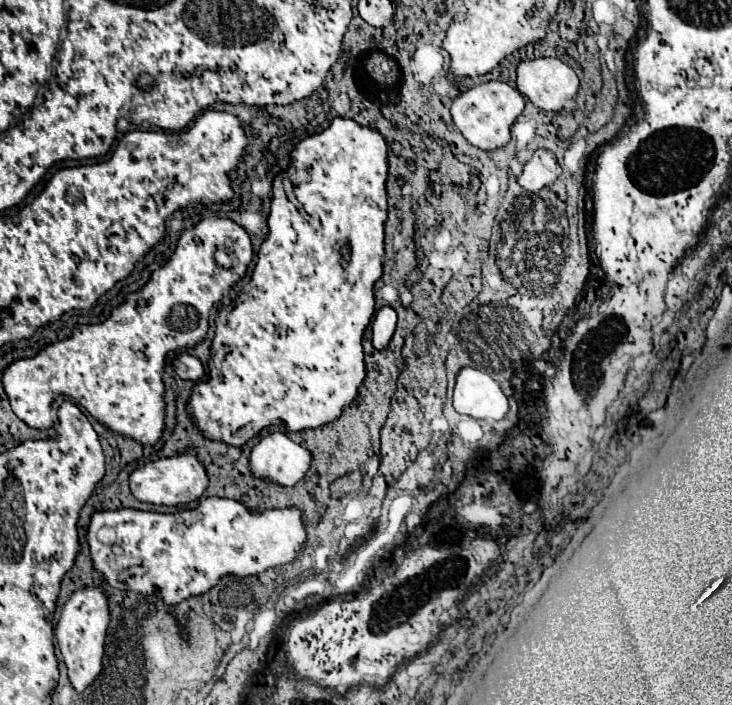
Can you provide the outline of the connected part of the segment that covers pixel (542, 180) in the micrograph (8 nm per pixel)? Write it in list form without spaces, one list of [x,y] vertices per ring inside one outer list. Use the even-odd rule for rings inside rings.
[[[541,148],[523,166],[523,172],[517,178],[517,182],[523,188],[527,188],[529,192],[539,192],[541,188],[553,184],[559,178],[559,174],[561,174],[561,166],[559,166],[555,154]]]

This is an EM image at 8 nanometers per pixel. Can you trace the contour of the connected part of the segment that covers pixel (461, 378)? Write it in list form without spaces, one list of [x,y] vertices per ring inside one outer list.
[[[461,368],[453,390],[453,408],[479,420],[501,420],[507,410],[507,396],[499,384],[485,372],[475,368]]]

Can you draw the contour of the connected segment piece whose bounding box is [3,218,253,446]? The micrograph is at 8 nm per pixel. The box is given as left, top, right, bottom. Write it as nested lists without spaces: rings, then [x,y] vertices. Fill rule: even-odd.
[[[205,218],[205,220],[201,220],[193,230],[187,230],[187,232],[181,234],[179,244],[177,244],[177,250],[175,250],[175,254],[171,256],[171,260],[169,260],[163,268],[159,268],[157,272],[153,272],[151,280],[143,286],[143,290],[129,294],[127,300],[125,300],[125,304],[121,304],[117,310],[113,310],[111,316],[109,316],[103,324],[97,324],[97,326],[77,326],[75,332],[73,332],[73,336],[71,336],[69,340],[63,340],[63,342],[57,342],[57,344],[45,346],[35,358],[31,358],[31,360],[17,360],[17,362],[13,362],[13,364],[5,370],[5,374],[3,374],[3,386],[5,386],[5,392],[7,392],[9,402],[11,402],[11,406],[13,406],[13,412],[15,412],[17,418],[23,420],[27,426],[37,428],[37,430],[47,430],[47,428],[53,426],[53,416],[51,416],[51,406],[53,406],[53,402],[55,402],[59,396],[67,396],[67,398],[73,400],[79,408],[85,408],[85,410],[87,410],[99,424],[103,424],[107,430],[111,430],[111,432],[115,432],[115,434],[121,434],[121,436],[127,436],[127,438],[135,440],[135,442],[141,444],[141,446],[155,446],[155,444],[161,440],[163,430],[165,430],[165,384],[163,384],[165,360],[167,360],[171,354],[177,354],[177,352],[181,352],[183,348],[193,348],[193,346],[197,346],[199,342],[205,340],[207,330],[209,330],[209,310],[211,310],[217,302],[221,302],[221,300],[223,300],[223,294],[229,292],[229,290],[245,276],[251,258],[253,258],[251,240],[249,240],[247,232],[245,232],[239,224],[235,224],[235,222],[231,222],[231,220],[225,220],[225,218]]]

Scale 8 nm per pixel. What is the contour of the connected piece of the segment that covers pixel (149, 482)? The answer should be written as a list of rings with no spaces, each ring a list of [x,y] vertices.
[[[189,452],[171,458],[161,458],[157,462],[149,462],[137,468],[129,478],[129,488],[139,502],[147,502],[155,506],[183,506],[195,502],[205,492],[207,474],[205,468],[197,462],[195,452]]]

